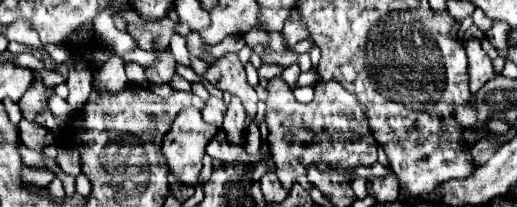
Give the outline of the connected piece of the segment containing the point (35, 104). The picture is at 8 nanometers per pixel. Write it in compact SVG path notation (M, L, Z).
M34 71L34 83L32 83L32 87L24 93L24 97L18 103L20 105L20 111L22 111L22 115L24 115L26 121L36 123L36 117L44 111L48 91L50 89L44 85L42 75L38 71Z

